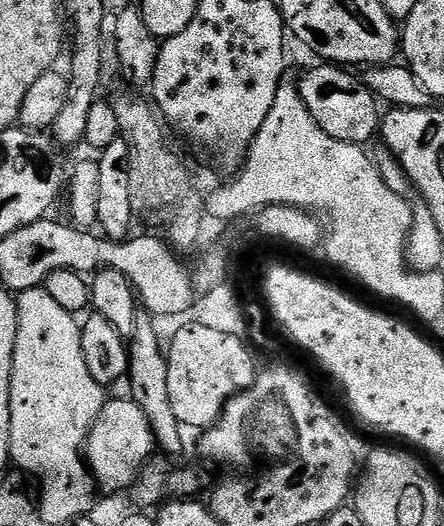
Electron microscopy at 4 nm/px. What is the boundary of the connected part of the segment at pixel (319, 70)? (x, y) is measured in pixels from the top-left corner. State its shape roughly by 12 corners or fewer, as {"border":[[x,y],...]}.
{"border":[[317,63],[299,80],[331,139],[368,146],[378,102],[360,76]]}

